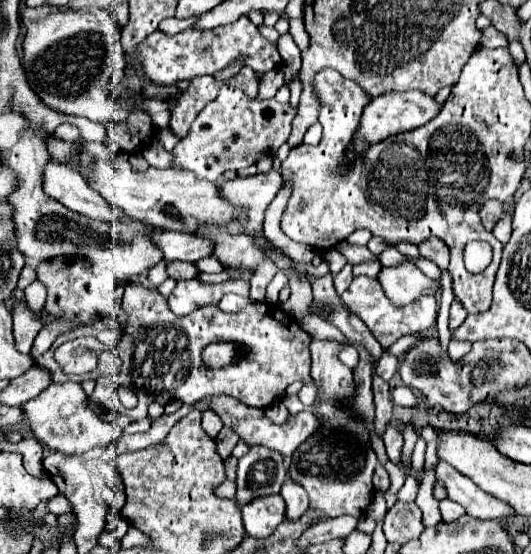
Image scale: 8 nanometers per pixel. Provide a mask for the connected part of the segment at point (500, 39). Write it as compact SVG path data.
M489 27L483 31L483 47L507 47L509 41L505 33L497 31L495 27Z

